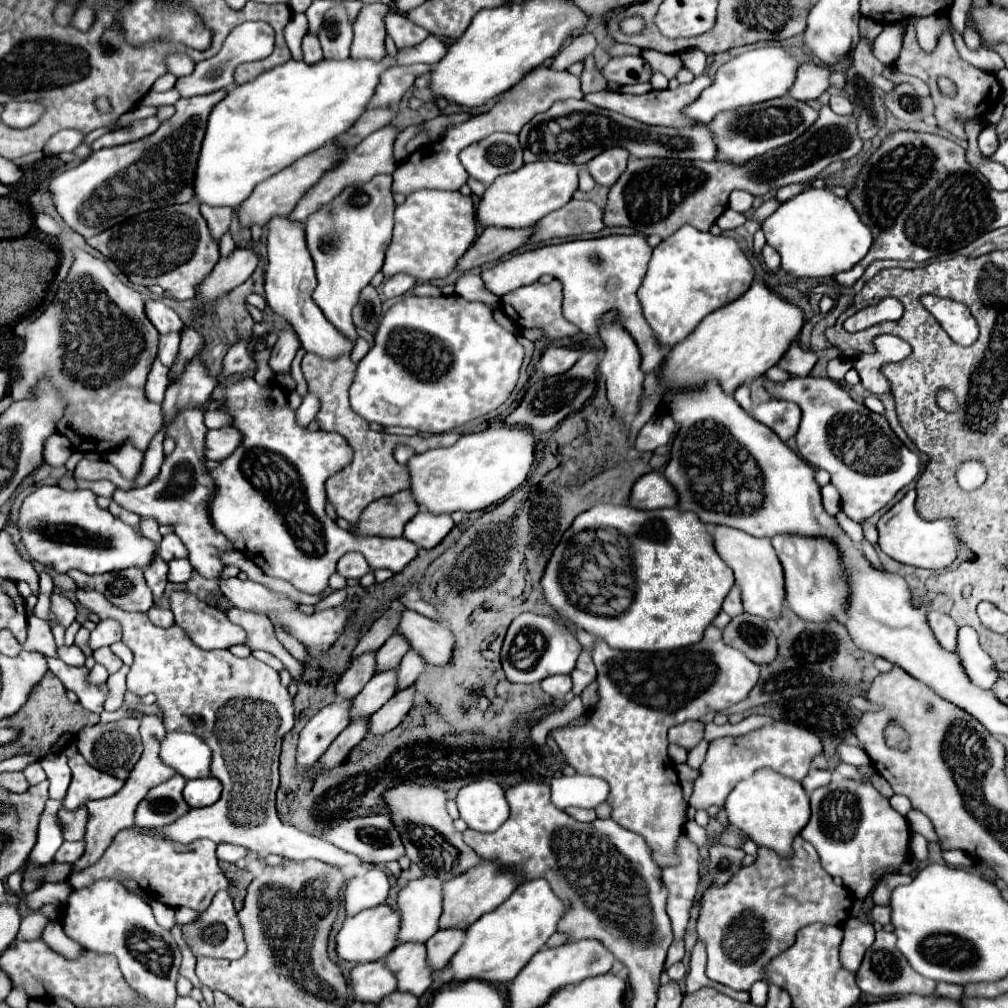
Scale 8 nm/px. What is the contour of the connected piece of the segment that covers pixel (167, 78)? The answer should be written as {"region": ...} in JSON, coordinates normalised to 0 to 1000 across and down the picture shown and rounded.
{"region":[[[163,73],[163,75],[159,75],[159,77],[155,79],[155,83],[151,85],[151,89],[155,89],[155,91],[165,91],[165,89],[169,89],[169,87],[173,85],[173,81],[175,81],[175,75],[173,75],[173,73]]]}

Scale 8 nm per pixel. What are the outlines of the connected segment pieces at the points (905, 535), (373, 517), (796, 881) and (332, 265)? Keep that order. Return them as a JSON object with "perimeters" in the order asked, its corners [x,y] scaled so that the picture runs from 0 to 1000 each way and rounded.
{"perimeters":[[[[901,486],[891,500],[887,500],[877,512],[873,512],[871,542],[889,558],[909,562],[909,563],[919,563],[919,565],[935,565],[946,556],[948,546],[952,542],[946,528],[946,518],[944,516],[927,516],[927,518],[915,516],[907,504],[907,496],[909,496],[909,488]]],[[[399,486],[391,492],[377,494],[369,498],[357,512],[357,516],[349,522],[351,532],[379,532],[379,534],[391,534],[399,532],[401,520],[411,514],[415,508],[415,502],[411,500],[411,494],[407,488]]],[[[796,829],[788,831],[786,851],[774,851],[764,841],[754,841],[746,859],[736,859],[720,877],[706,877],[696,887],[690,925],[702,946],[700,968],[728,982],[742,982],[746,974],[756,972],[758,956],[788,937],[788,929],[794,921],[808,915],[835,919],[843,907],[845,895],[845,887],[837,879],[827,877],[825,869],[813,859],[810,843],[800,833],[796,833]]],[[[375,173],[367,181],[347,185],[325,204],[310,212],[302,222],[304,244],[312,258],[315,276],[310,296],[331,325],[335,325],[347,339],[355,337],[355,329],[349,319],[349,306],[353,304],[359,286],[367,282],[373,270],[377,270],[381,250],[389,236],[391,198],[387,183],[387,173]]]]}

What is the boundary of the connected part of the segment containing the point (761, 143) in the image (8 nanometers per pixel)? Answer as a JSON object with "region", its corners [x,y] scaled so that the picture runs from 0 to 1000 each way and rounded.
{"region":[[[768,97],[748,105],[732,107],[730,111],[718,111],[708,121],[704,121],[704,129],[708,131],[708,139],[712,143],[712,157],[710,159],[726,159],[726,161],[740,161],[748,155],[754,155],[766,147],[778,145],[792,135],[796,135],[812,117],[812,111],[802,105],[800,101],[792,101],[788,97]]]}

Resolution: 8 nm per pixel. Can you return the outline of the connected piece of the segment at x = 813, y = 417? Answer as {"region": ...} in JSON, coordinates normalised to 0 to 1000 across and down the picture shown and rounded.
{"region":[[[815,373],[784,375],[782,379],[760,377],[760,387],[794,403],[796,416],[790,431],[794,452],[810,464],[823,468],[825,480],[833,488],[835,506],[849,518],[861,516],[877,504],[893,484],[907,478],[917,462],[915,454],[903,448],[885,429],[875,411],[863,409],[847,399],[839,387]]]}

